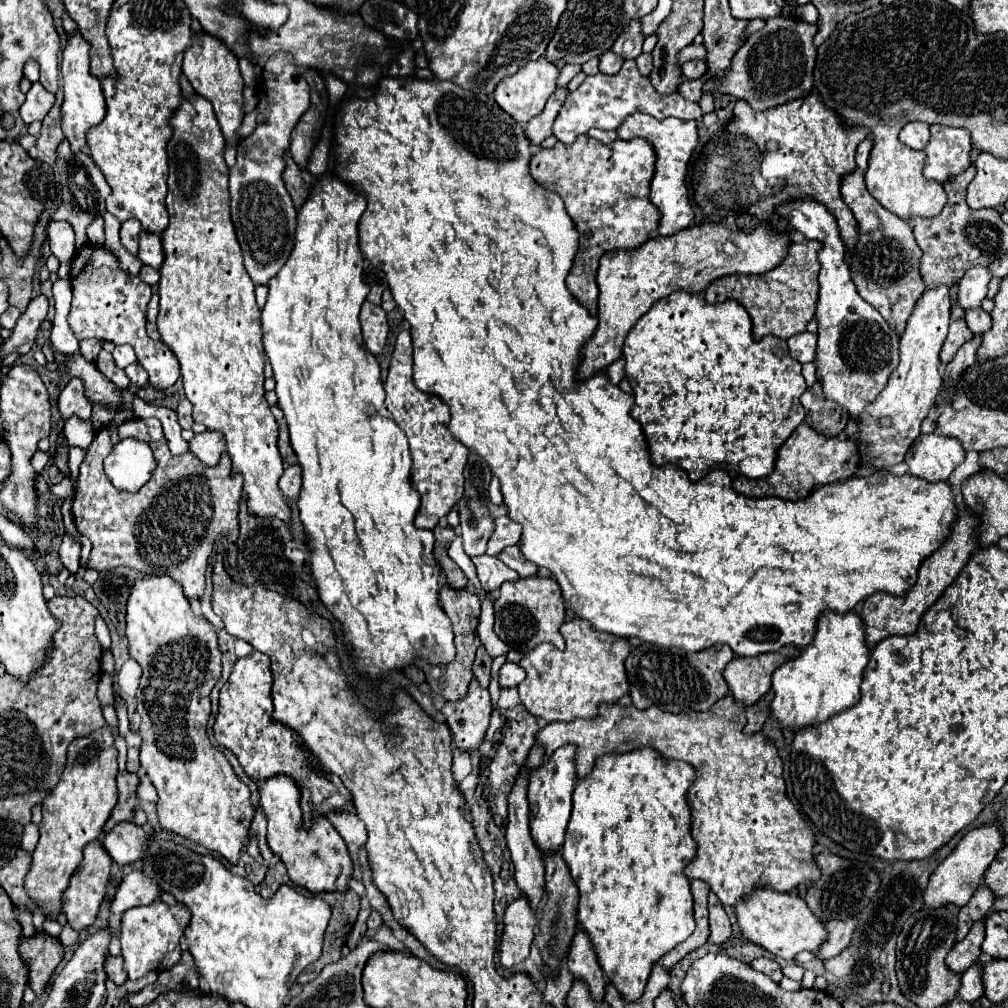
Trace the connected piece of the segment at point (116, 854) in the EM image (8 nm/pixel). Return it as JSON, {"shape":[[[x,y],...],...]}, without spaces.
{"shape":[[[120,822],[116,828],[112,828],[108,834],[104,834],[104,848],[108,850],[110,858],[124,866],[134,860],[138,860],[146,852],[148,832],[142,826],[136,826],[132,822]]]}

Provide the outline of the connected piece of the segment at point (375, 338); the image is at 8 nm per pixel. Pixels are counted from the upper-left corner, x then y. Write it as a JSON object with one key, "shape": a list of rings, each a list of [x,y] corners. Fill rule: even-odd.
{"shape":[[[364,302],[360,310],[360,324],[362,324],[362,336],[364,336],[366,348],[372,354],[378,354],[386,344],[386,336],[388,336],[386,312],[376,304]]]}

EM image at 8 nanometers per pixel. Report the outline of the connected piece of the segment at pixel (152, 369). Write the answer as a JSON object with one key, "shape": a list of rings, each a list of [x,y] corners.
{"shape":[[[92,244],[76,250],[70,260],[70,284],[72,308],[68,324],[78,340],[96,338],[112,344],[130,344],[136,350],[138,362],[150,374],[150,384],[158,390],[170,388],[180,378],[178,360],[172,350],[160,340],[150,340],[146,334],[146,306],[152,296],[150,286],[138,276],[128,276],[110,250]]]}

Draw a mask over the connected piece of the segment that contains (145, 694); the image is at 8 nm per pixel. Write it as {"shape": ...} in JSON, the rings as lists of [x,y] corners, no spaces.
{"shape":[[[144,576],[134,582],[126,602],[126,638],[130,656],[142,666],[144,672],[140,678],[140,690],[136,692],[136,710],[142,716],[138,730],[142,736],[140,764],[158,790],[160,826],[218,852],[230,864],[236,864],[250,840],[248,830],[254,818],[254,804],[246,784],[238,780],[226,756],[216,750],[206,736],[210,690],[222,672],[216,630],[206,618],[192,612],[180,584],[176,584],[170,576]]]}

